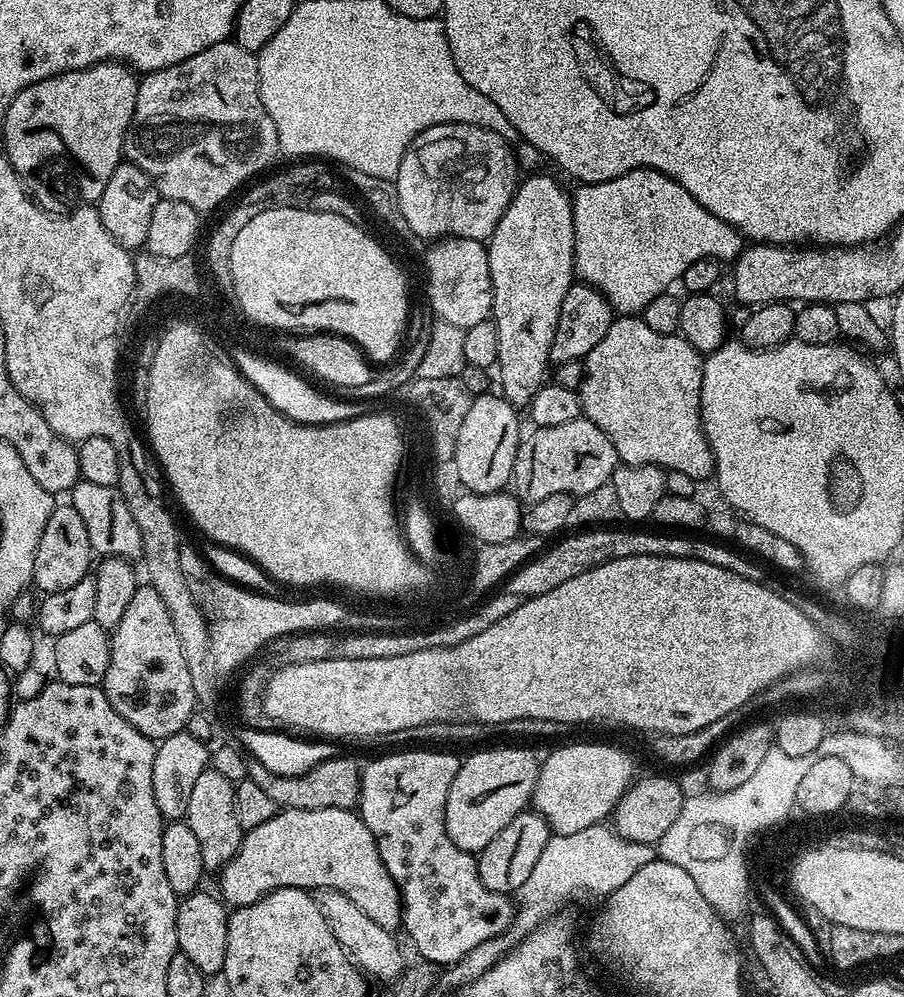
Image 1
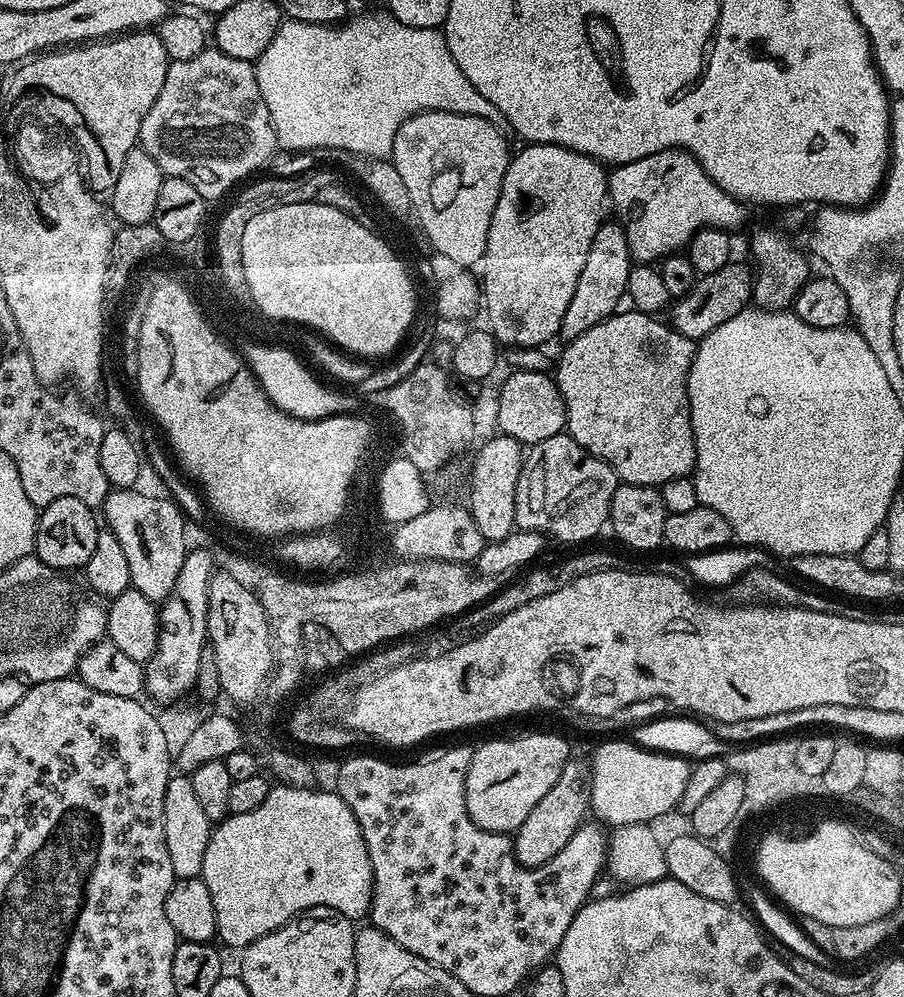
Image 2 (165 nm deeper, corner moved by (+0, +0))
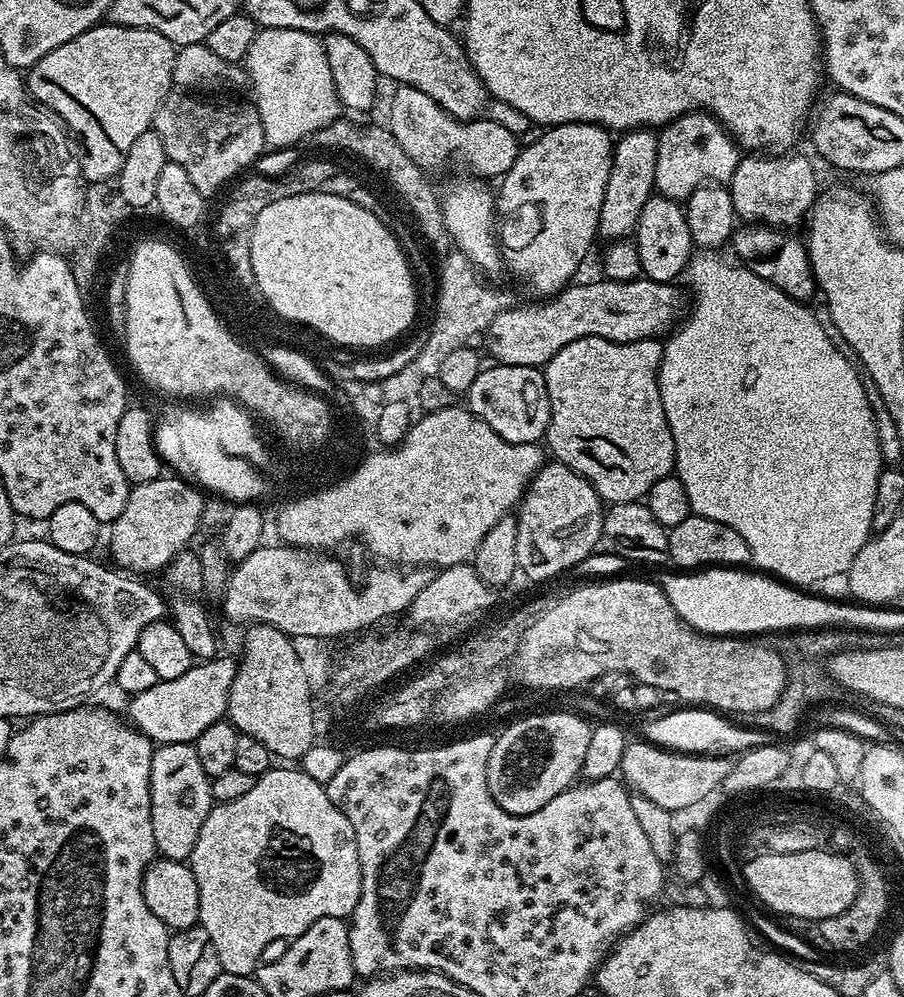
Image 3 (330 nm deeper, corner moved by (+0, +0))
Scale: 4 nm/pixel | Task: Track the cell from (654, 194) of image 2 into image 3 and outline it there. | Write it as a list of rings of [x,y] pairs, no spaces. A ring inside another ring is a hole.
[[[687,112],[659,129],[658,162],[654,166],[655,191],[683,202],[703,184],[727,186],[741,159],[741,149],[715,116],[709,112]]]

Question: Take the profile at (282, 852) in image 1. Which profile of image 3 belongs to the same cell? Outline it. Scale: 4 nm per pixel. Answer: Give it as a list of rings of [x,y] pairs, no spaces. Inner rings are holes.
[[[273,766],[266,774],[257,776],[256,785],[246,794],[242,794],[242,798],[234,798],[234,802],[225,804],[213,803],[206,822],[202,822],[202,831],[198,834],[198,842],[194,842],[190,867],[198,882],[199,927],[204,928],[206,934],[210,934],[210,942],[214,942],[214,950],[218,950],[218,962],[221,969],[239,976],[252,976],[261,959],[259,956],[275,940],[284,940],[283,942],[295,940],[307,928],[314,926],[314,922],[318,922],[318,918],[344,920],[351,917],[353,910],[358,906],[360,897],[360,863],[358,862],[358,842],[354,838],[354,826],[350,826],[346,814],[342,814],[342,810],[338,810],[338,806],[334,806],[334,802],[330,802],[327,787],[314,782],[314,778],[310,778],[310,774],[306,774],[296,766]]]

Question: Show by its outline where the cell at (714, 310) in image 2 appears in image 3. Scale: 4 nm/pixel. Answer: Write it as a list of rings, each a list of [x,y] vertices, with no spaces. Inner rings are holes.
[[[647,278],[626,282],[599,279],[593,284],[569,283],[564,291],[525,308],[505,307],[486,331],[491,359],[502,364],[540,368],[562,346],[578,342],[578,338],[597,336],[614,342],[638,342],[663,337],[677,327],[685,311],[686,300],[684,304],[684,296],[675,283],[663,284]]]

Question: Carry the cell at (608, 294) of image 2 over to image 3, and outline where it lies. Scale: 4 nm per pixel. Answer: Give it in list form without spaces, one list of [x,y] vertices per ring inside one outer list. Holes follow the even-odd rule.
[[[636,128],[632,132],[625,132],[615,141],[610,166],[610,179],[606,182],[606,194],[602,198],[602,214],[598,218],[599,235],[605,236],[605,241],[623,240],[631,237],[638,226],[638,218],[642,218],[642,206],[654,194],[654,166],[658,162],[658,136],[655,131],[647,128]]]

